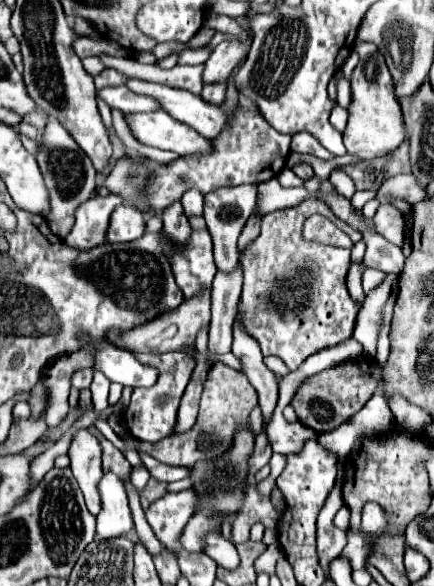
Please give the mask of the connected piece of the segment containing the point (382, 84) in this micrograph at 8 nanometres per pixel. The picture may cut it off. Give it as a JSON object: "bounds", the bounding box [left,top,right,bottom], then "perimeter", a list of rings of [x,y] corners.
{"bounds":[344,43,404,159],"perimeter":[[[374,43],[356,47],[360,63],[352,71],[352,103],[348,107],[348,125],[344,129],[344,145],[350,155],[358,159],[376,159],[394,151],[404,139],[404,119],[398,101],[394,99],[394,85],[384,63],[384,55]]]}

